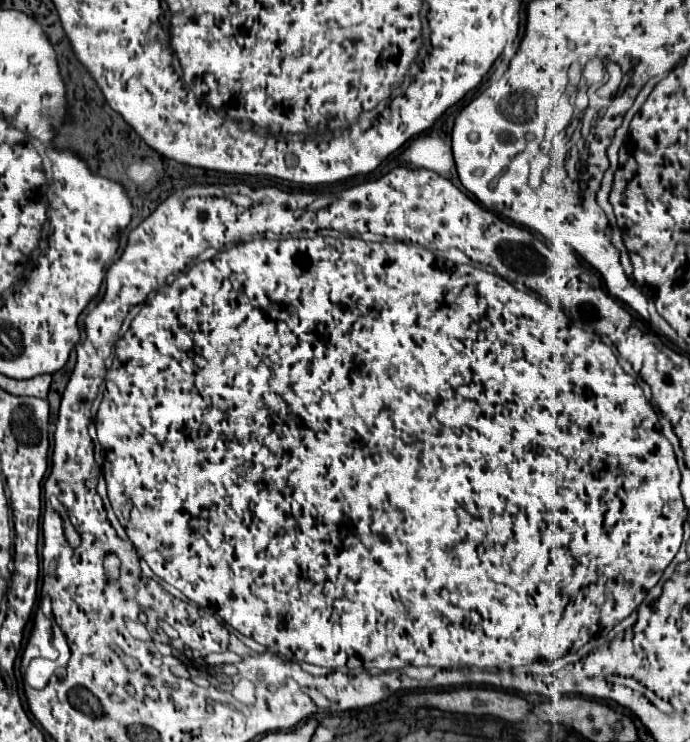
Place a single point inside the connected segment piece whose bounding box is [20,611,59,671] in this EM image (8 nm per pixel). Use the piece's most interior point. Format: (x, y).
(39, 645)

